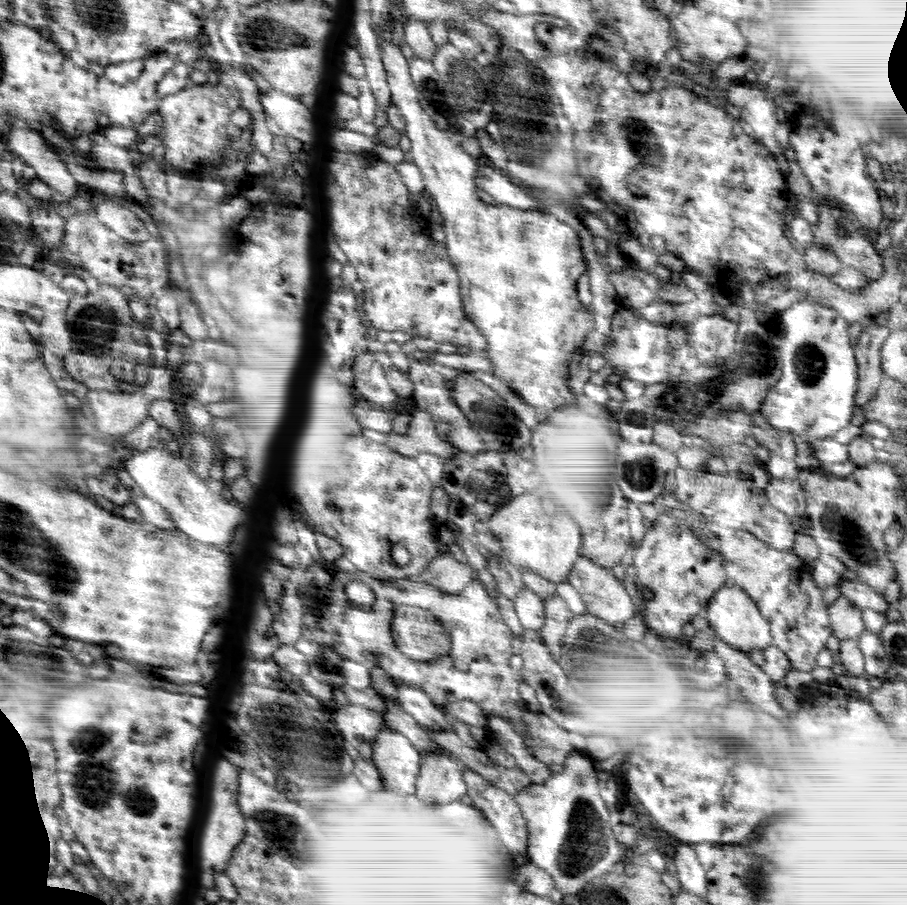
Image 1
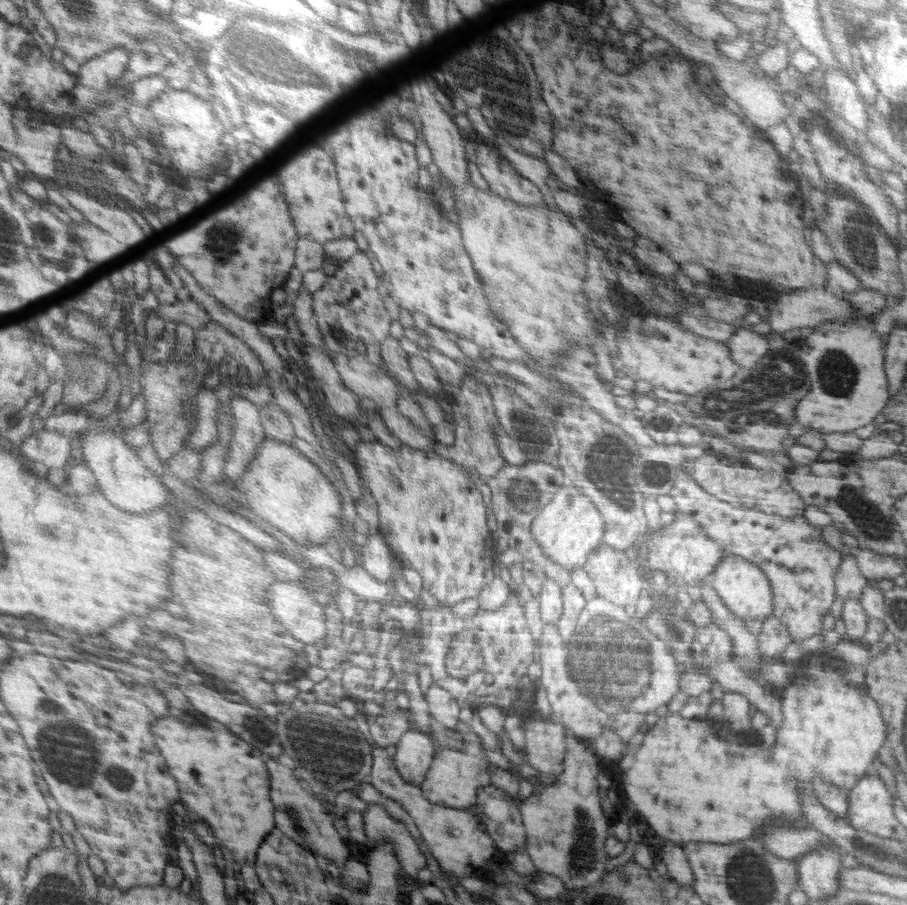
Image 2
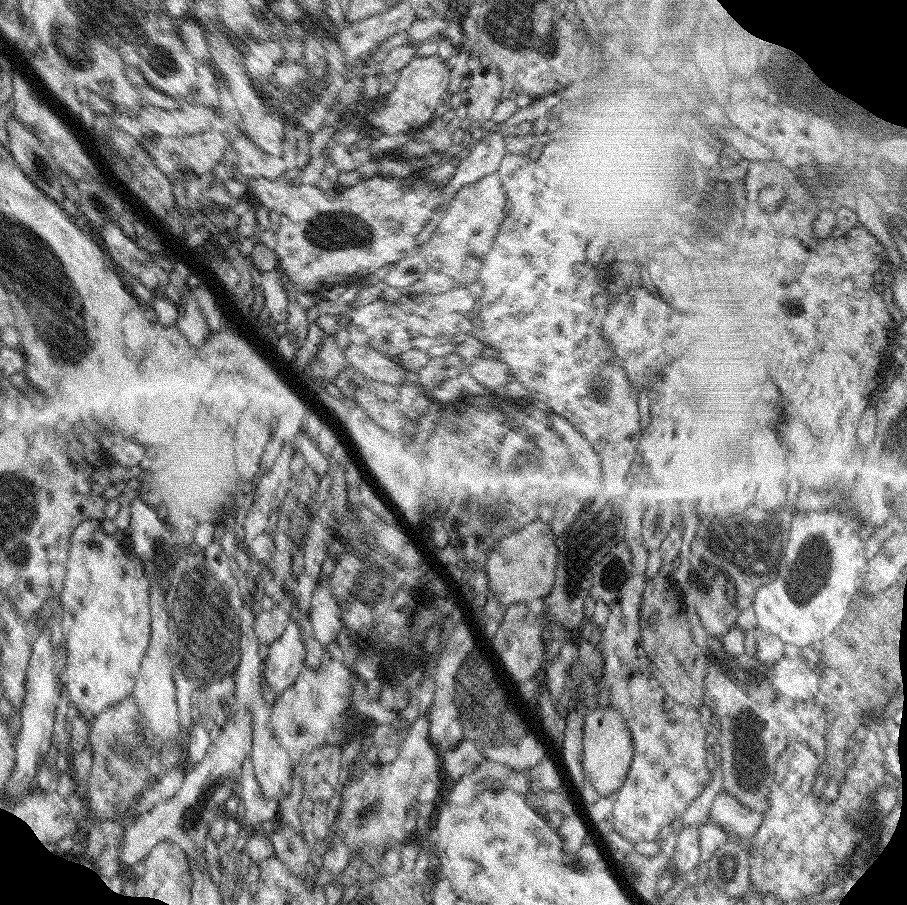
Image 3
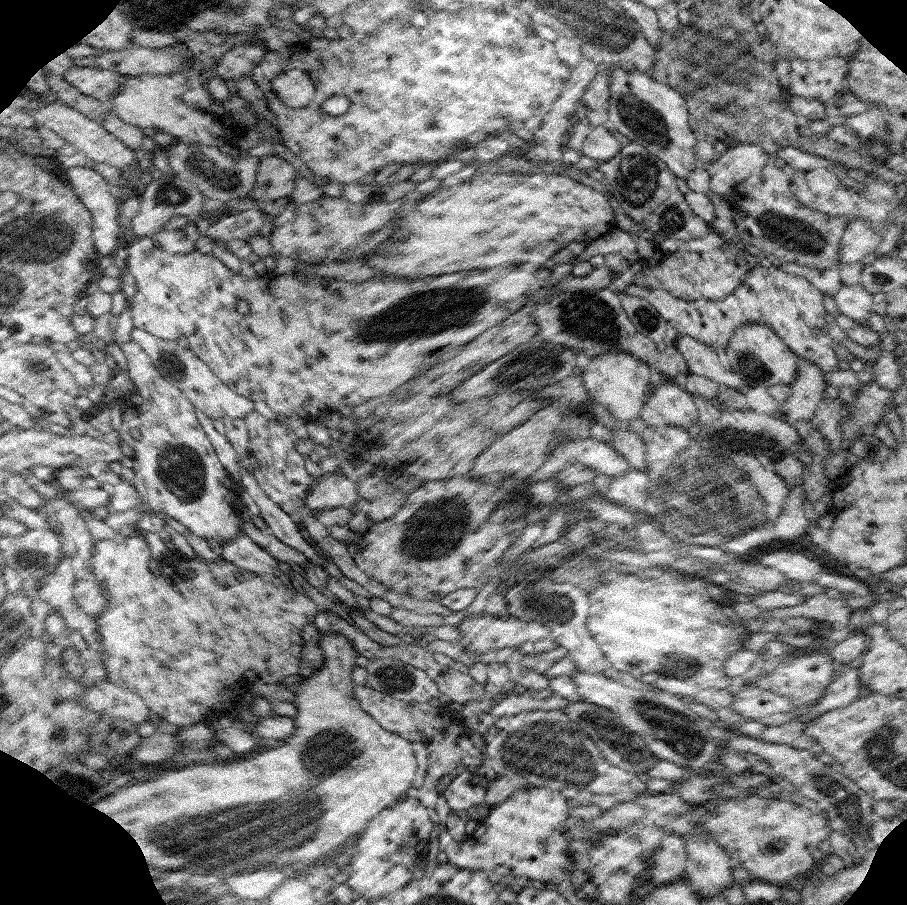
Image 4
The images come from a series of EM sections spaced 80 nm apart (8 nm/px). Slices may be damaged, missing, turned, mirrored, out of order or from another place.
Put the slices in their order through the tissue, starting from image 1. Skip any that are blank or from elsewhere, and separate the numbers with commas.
1, 2, 3, 4

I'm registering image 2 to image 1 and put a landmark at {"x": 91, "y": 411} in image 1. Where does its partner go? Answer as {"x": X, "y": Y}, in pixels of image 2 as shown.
{"x": 58, "y": 376}

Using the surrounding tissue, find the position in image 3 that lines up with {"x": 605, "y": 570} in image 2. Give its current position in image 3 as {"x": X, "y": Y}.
{"x": 511, "y": 638}

